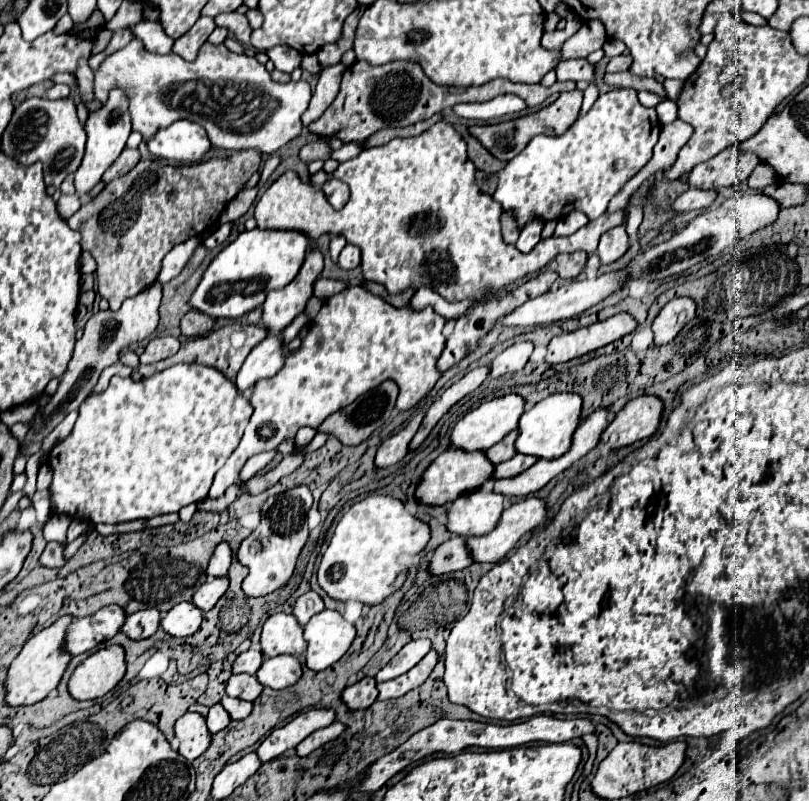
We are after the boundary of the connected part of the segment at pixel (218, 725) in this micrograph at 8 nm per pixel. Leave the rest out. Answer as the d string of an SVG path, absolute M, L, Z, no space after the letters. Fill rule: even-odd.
M215 703L211 709L209 709L209 715L207 715L207 727L211 733L217 733L221 729L225 729L225 725L229 723L229 713L225 711L225 707L221 707L221 703Z

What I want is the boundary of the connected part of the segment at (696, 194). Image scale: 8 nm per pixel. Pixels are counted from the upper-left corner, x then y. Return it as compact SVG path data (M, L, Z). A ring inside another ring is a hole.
M689 189L679 199L675 199L673 209L679 213L693 211L693 209L707 209L715 203L717 191L701 191L701 189Z

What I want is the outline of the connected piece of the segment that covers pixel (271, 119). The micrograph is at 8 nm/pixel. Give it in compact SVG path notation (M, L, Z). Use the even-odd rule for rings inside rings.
M133 39L123 49L111 53L101 63L99 71L95 73L95 97L105 103L109 97L111 87L121 87L129 99L129 113L131 113L131 129L139 131L143 135L143 141L149 141L161 127L169 127L177 119L189 119L205 127L211 145L221 149L259 149L261 153L273 155L281 147L285 147L289 141L301 135L303 123L301 115L305 113L309 99L311 99L311 87L309 83L300 80L299 83L275 83L255 57L239 55L229 51L225 45L213 45L209 41L203 43L197 61L187 63L177 53L151 53L143 47L143 41ZM185 83L211 83L211 93L179 93L181 85Z

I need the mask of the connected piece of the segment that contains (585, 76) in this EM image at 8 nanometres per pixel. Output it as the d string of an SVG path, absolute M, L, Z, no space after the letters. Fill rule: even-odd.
M565 59L557 65L557 79L559 81L593 81L595 79L595 65L587 59Z

